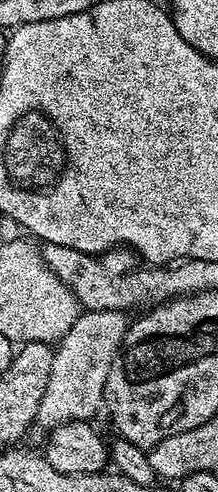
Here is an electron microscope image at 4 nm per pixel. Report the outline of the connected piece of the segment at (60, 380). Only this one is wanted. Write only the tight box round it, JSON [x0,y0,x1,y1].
[37,309,128,431]

